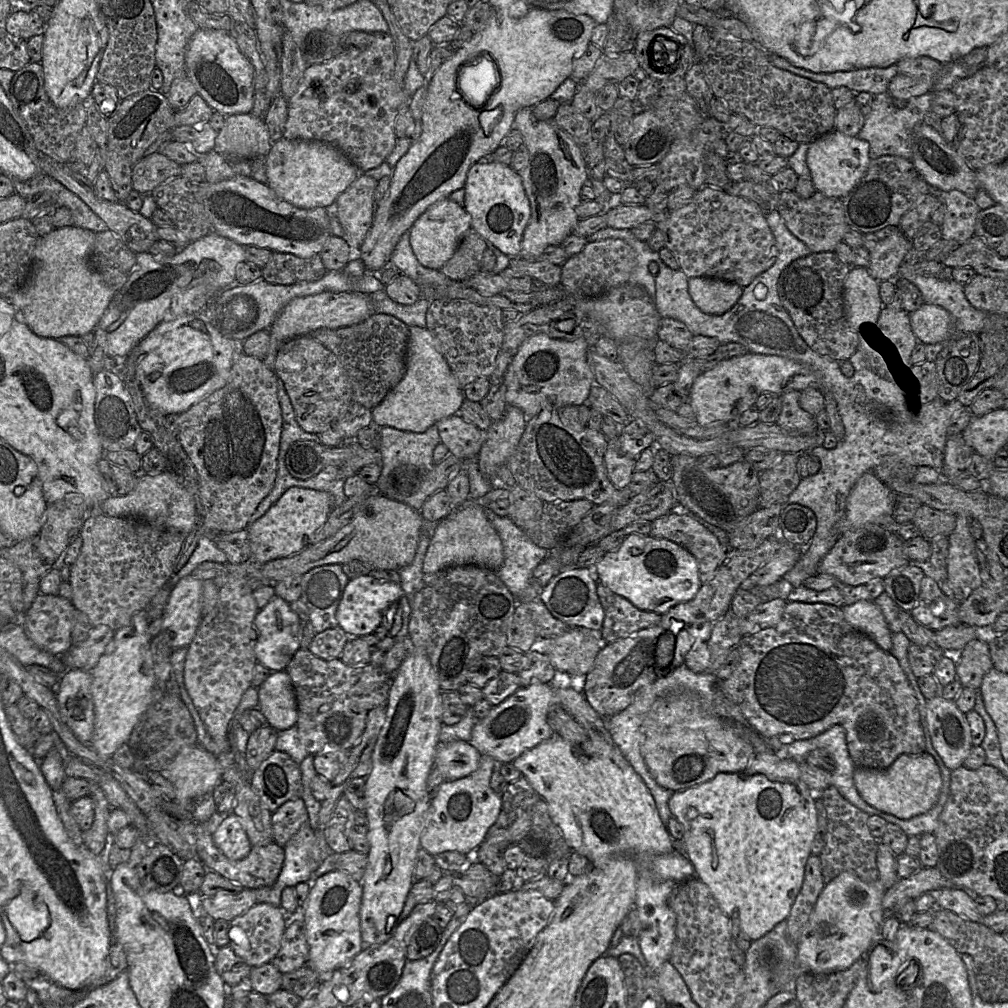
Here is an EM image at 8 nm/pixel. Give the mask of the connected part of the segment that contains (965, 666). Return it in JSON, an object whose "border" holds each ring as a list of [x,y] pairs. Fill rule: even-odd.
{"border":[[[988,638],[970,641],[962,650],[955,668],[964,688],[980,689],[984,676],[993,668]]]}

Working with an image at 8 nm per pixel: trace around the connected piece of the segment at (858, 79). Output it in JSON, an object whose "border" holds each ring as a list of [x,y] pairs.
{"border":[[[768,54],[769,61],[778,69],[825,84],[829,89],[845,86],[854,93],[869,92],[873,96],[886,94],[891,79],[898,74],[897,65],[869,67],[834,73],[815,73],[793,66],[786,59]]]}

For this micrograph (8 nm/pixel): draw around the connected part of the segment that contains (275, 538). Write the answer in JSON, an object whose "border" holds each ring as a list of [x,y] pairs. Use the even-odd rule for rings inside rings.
{"border":[[[291,487],[255,522],[248,524],[251,559],[265,563],[298,553],[311,544],[311,538],[334,509],[332,496],[320,490]]]}

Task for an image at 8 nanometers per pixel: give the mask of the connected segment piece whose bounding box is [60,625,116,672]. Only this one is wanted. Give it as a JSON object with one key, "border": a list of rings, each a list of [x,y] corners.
{"border":[[[109,626],[93,627],[88,638],[72,647],[60,658],[67,669],[90,672],[113,640],[115,632]]]}

